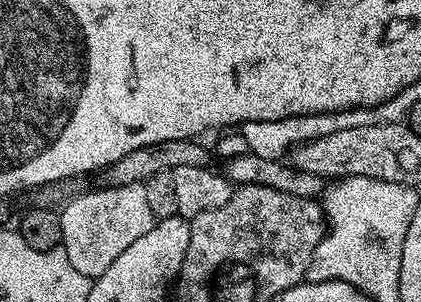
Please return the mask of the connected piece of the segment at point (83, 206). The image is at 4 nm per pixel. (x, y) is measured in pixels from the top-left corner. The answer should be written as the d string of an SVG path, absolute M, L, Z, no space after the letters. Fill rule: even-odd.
M142 183L106 185L104 189L89 190L59 210L62 222L60 249L65 251L71 265L90 280L103 276L103 272L115 264L117 257L129 245L135 244L139 236L144 236L155 221Z

